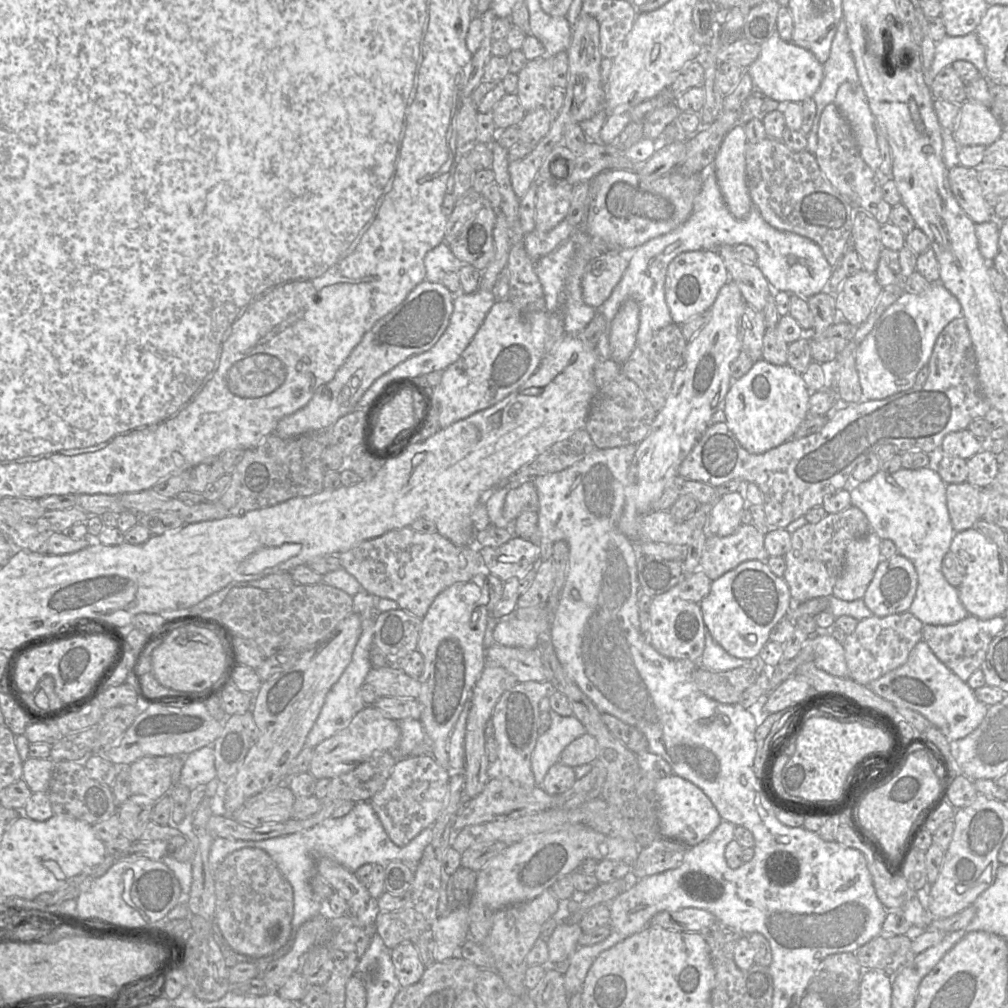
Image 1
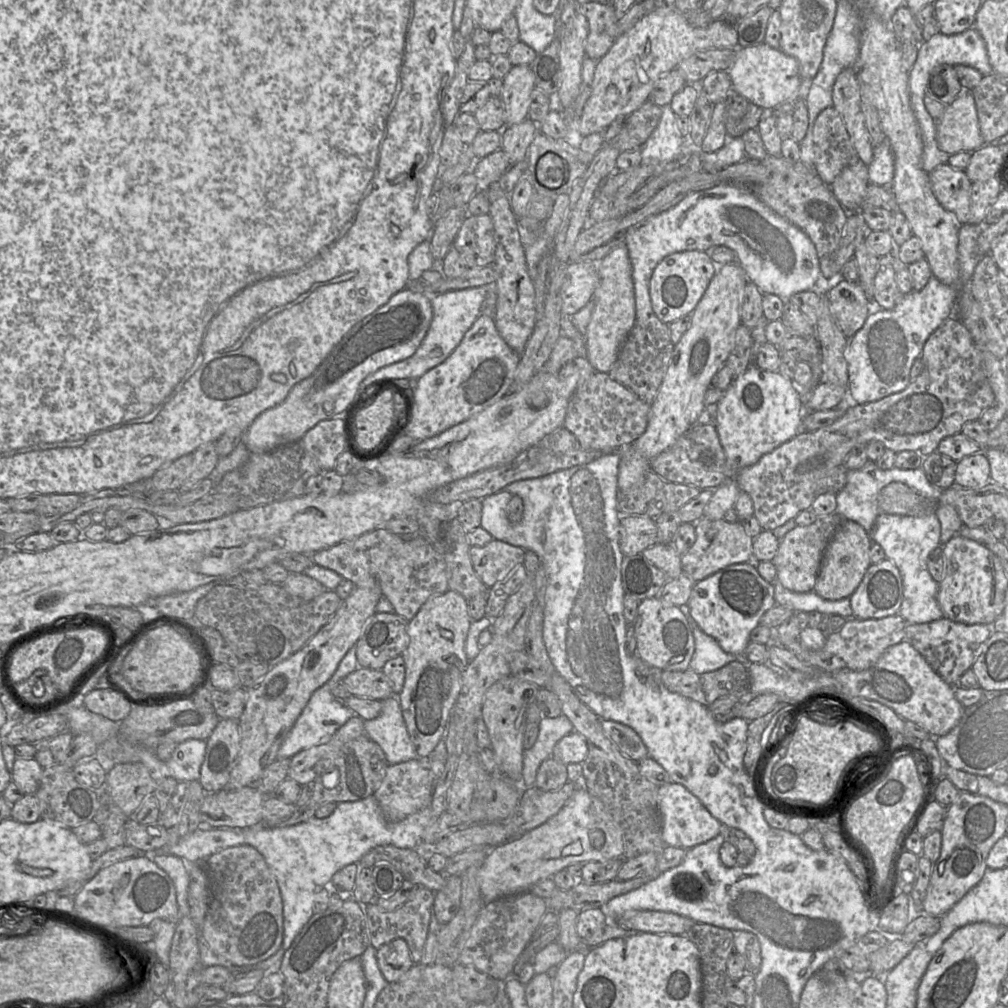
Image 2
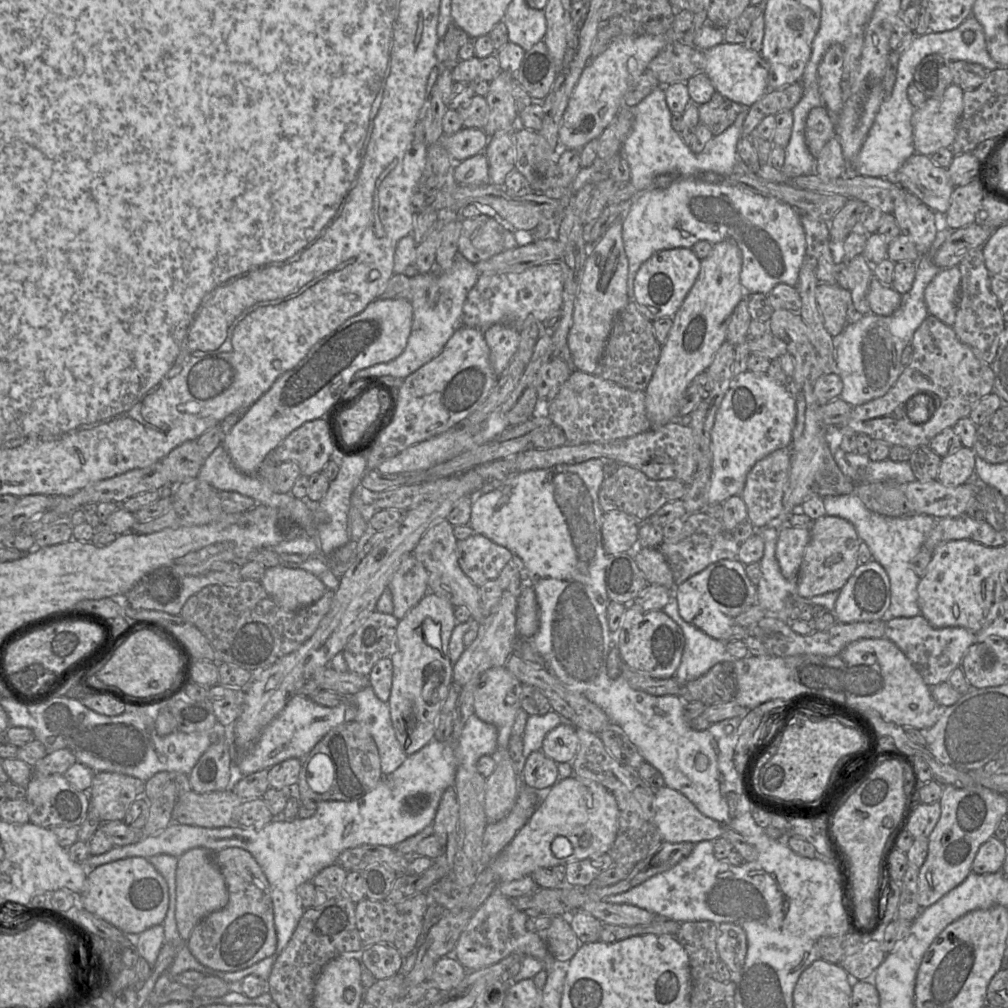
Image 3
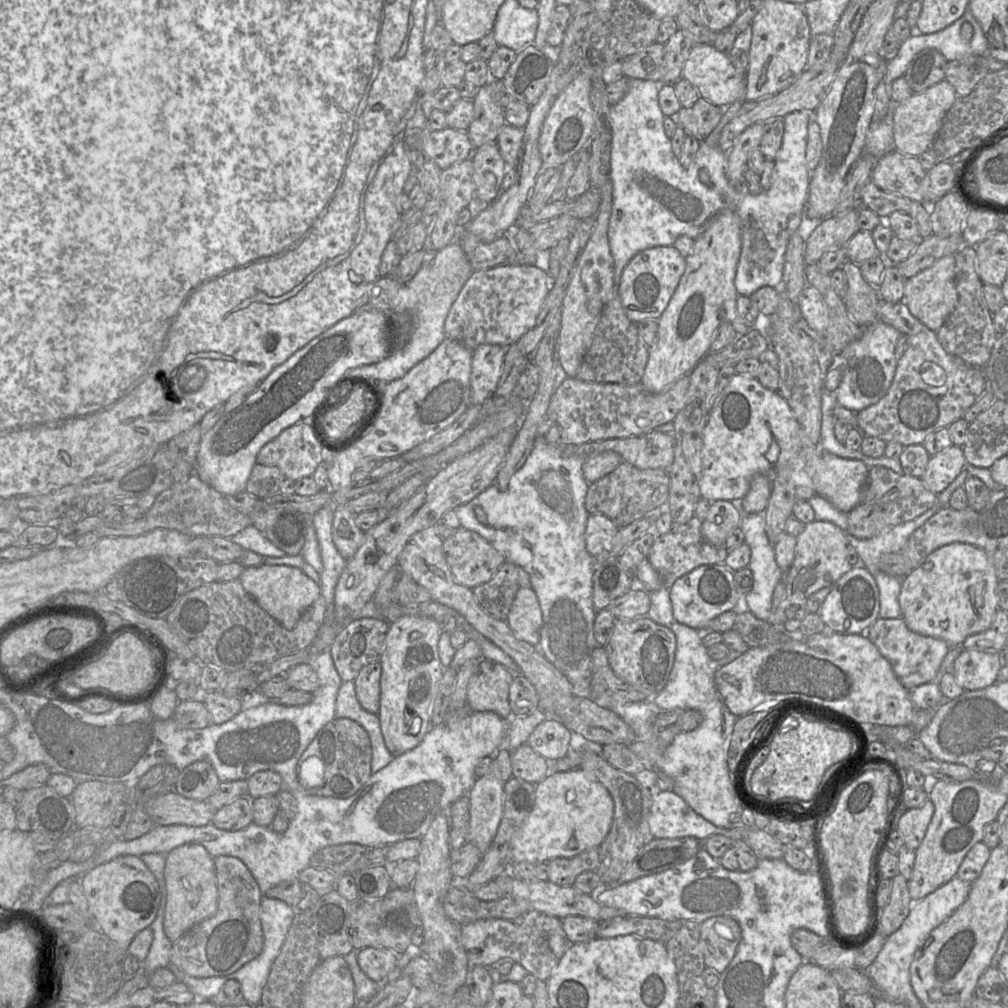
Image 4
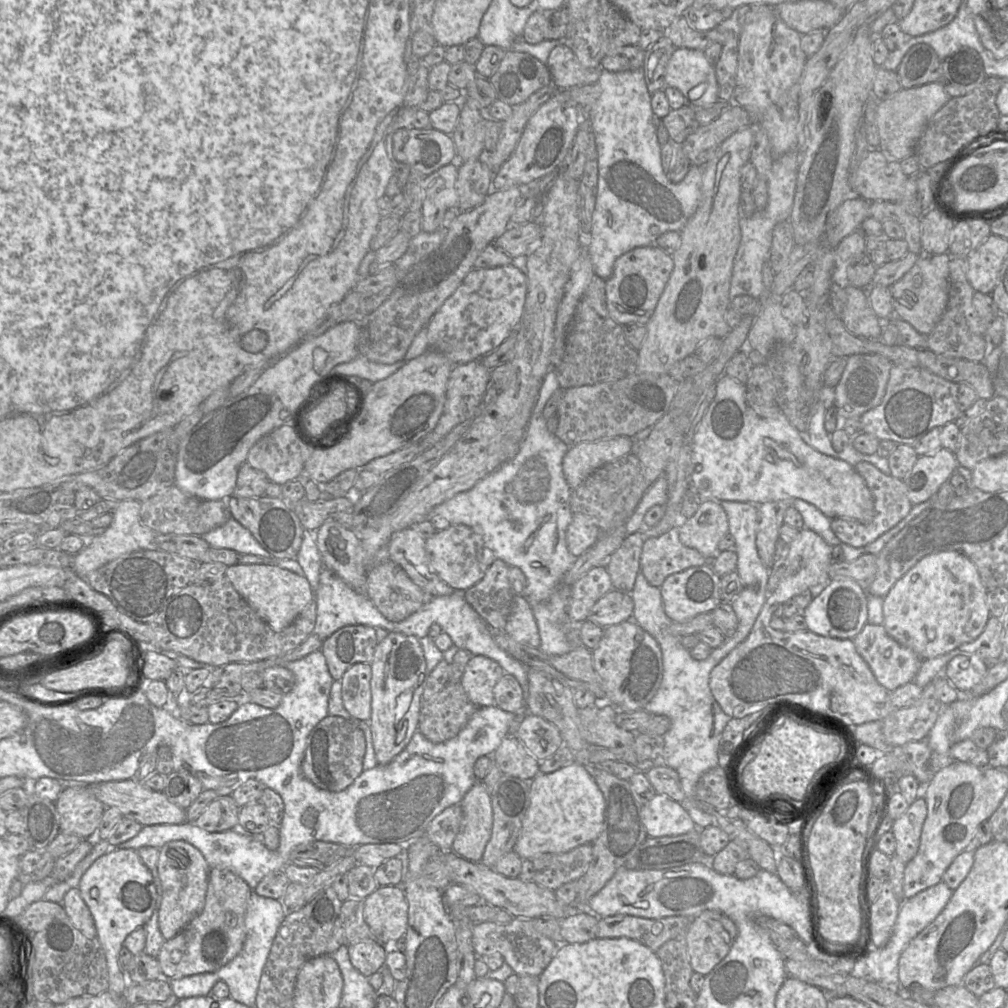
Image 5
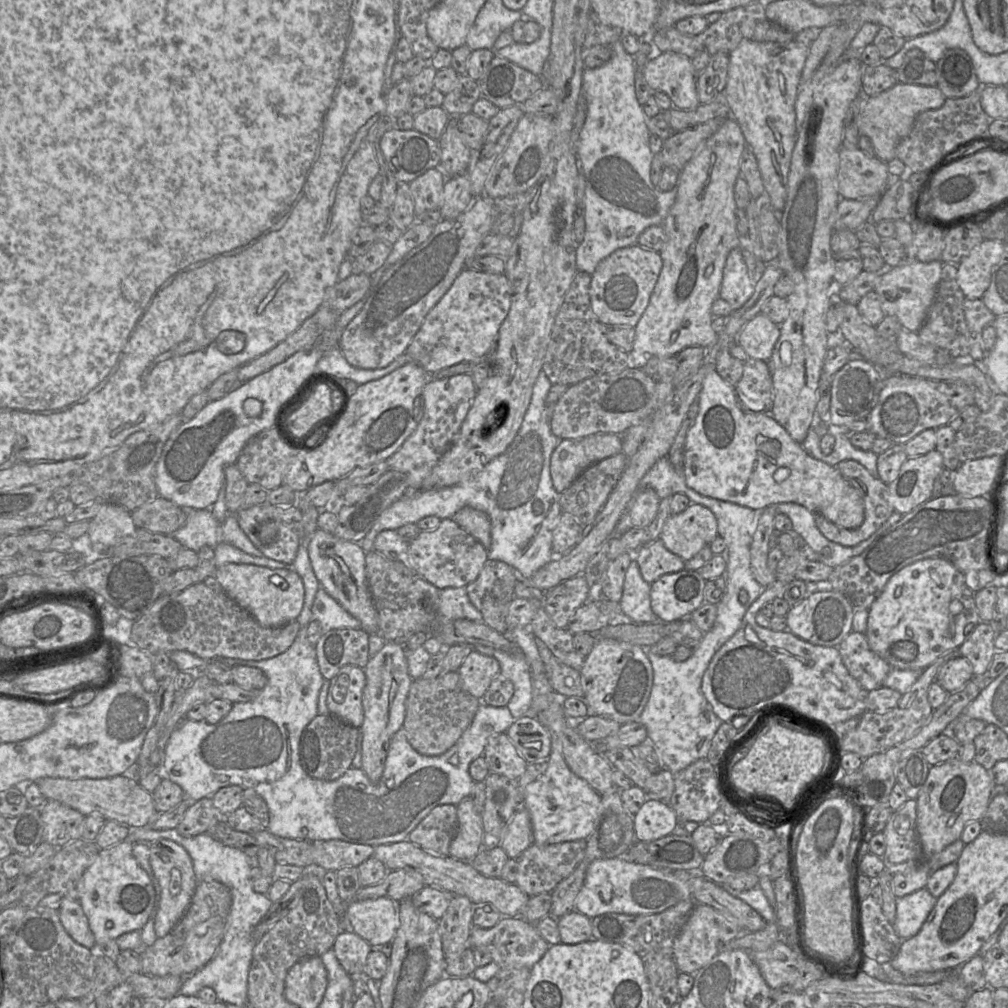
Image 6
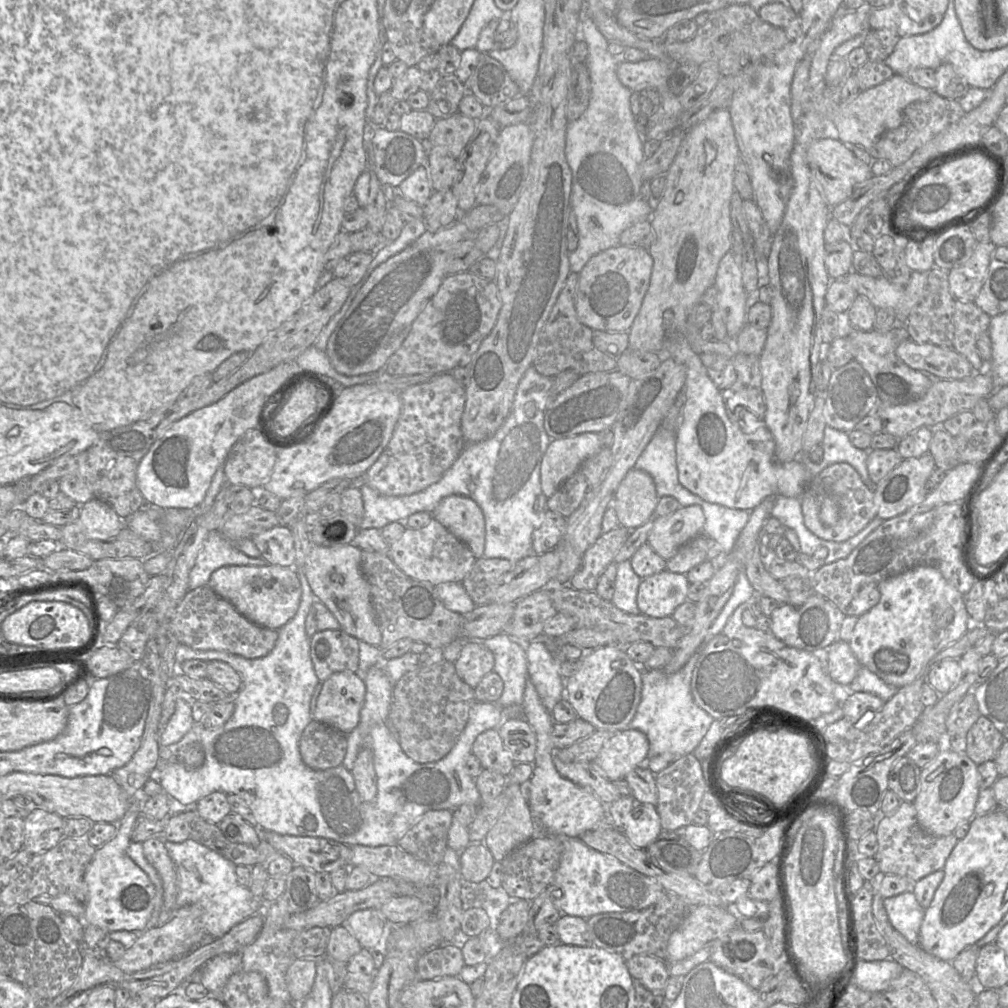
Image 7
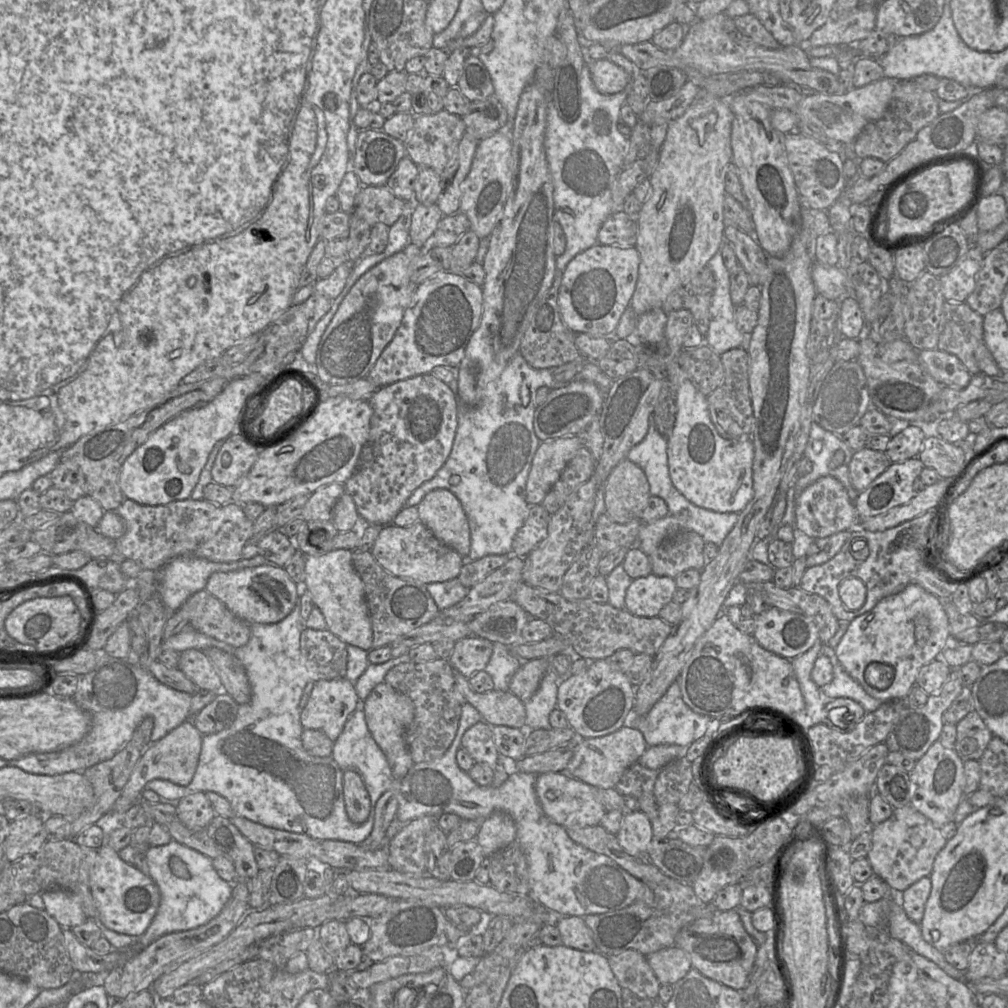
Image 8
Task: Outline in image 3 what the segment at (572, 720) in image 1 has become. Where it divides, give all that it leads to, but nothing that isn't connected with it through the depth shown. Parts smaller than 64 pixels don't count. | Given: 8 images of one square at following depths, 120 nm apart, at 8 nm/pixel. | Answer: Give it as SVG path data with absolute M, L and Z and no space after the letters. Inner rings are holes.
M552 710L545 715L528 717L523 733L523 753L515 760L515 771L520 778L527 757L534 751L540 751L545 736L561 723L563 718Z

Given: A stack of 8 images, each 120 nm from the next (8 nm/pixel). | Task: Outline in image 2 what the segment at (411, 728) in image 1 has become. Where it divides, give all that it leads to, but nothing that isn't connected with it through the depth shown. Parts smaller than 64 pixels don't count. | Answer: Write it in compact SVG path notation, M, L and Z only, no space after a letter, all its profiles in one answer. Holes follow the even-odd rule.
M397 697L381 701L380 715L375 719L364 720L365 734L381 747L389 765L419 758Z

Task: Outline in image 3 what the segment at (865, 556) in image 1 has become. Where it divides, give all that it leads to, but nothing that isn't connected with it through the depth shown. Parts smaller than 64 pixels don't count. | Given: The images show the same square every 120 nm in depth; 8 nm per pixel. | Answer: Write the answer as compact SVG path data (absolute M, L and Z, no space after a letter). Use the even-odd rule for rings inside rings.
M825 515L814 520L810 528L810 541L805 548L796 577L799 596L810 598L832 591L839 591L859 566L857 551L863 543L855 527L847 520Z

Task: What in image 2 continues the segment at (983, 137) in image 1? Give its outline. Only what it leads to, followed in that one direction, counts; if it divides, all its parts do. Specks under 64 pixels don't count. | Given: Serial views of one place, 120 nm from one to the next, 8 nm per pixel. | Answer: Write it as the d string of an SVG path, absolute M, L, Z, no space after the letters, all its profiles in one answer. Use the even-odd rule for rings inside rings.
M963 90L936 121L938 148L949 155L962 151L972 153L985 144L971 91Z

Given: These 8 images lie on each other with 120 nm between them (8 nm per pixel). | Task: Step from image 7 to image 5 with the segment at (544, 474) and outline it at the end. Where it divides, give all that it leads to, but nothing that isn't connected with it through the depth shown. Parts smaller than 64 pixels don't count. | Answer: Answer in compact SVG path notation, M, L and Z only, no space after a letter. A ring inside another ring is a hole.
M613 437L571 446L562 461L565 480L573 490L594 470L631 452L633 441L629 437Z

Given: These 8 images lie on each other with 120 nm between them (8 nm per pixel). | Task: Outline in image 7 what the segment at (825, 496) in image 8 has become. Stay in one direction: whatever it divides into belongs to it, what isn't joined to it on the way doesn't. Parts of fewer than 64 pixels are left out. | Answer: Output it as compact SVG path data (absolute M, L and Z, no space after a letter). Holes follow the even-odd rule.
M836 463L825 468L800 496L804 524L817 537L835 542L846 541L864 529L877 517L874 492L868 488L859 473L848 463ZM828 494L839 506L839 520L835 525L826 525L819 517L820 496Z

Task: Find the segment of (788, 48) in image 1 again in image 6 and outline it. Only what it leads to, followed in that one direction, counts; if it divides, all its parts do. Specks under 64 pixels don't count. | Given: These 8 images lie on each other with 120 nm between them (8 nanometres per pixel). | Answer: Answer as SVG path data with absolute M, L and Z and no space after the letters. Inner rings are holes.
M665 52L646 62L641 69L647 84L656 92L664 92L673 107L693 110L700 105L692 60L684 55Z

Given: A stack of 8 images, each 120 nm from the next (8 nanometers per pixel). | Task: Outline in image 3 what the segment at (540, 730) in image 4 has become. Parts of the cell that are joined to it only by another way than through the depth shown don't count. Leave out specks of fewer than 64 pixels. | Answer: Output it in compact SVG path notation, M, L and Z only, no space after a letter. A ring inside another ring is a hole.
M561 723L545 736L541 751L556 763L571 763L578 747L576 728L571 724Z

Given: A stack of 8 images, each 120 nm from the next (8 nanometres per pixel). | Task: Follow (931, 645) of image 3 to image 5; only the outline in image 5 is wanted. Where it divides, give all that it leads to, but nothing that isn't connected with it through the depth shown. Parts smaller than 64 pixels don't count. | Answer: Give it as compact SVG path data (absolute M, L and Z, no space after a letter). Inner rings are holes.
M867 623L852 641L878 683L888 691L893 691L900 686L913 682L923 662L915 652L900 645L889 636L883 625Z

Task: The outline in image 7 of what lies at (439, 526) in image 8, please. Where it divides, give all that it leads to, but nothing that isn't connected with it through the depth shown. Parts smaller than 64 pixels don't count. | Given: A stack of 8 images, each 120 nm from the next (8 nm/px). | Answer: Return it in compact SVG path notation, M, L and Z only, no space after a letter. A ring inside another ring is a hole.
M457 494L447 496L439 502L432 517L464 542L476 559L483 556L485 518L482 509L474 500Z

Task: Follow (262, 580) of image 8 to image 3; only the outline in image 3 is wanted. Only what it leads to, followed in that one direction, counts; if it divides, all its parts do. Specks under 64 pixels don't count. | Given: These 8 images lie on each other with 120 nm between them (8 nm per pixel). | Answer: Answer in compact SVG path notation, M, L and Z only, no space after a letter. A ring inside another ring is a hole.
M282 564L266 568L260 582L275 603L287 611L317 602L328 590L313 573Z

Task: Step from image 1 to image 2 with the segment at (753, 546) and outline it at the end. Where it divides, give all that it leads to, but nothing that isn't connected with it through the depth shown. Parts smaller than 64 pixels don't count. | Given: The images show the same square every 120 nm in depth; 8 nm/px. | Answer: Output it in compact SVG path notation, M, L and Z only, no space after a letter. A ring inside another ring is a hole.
M703 516L695 523L695 532L695 543L681 555L683 573L694 582L703 580L729 565L754 561L753 538L745 532L740 521L711 520Z

